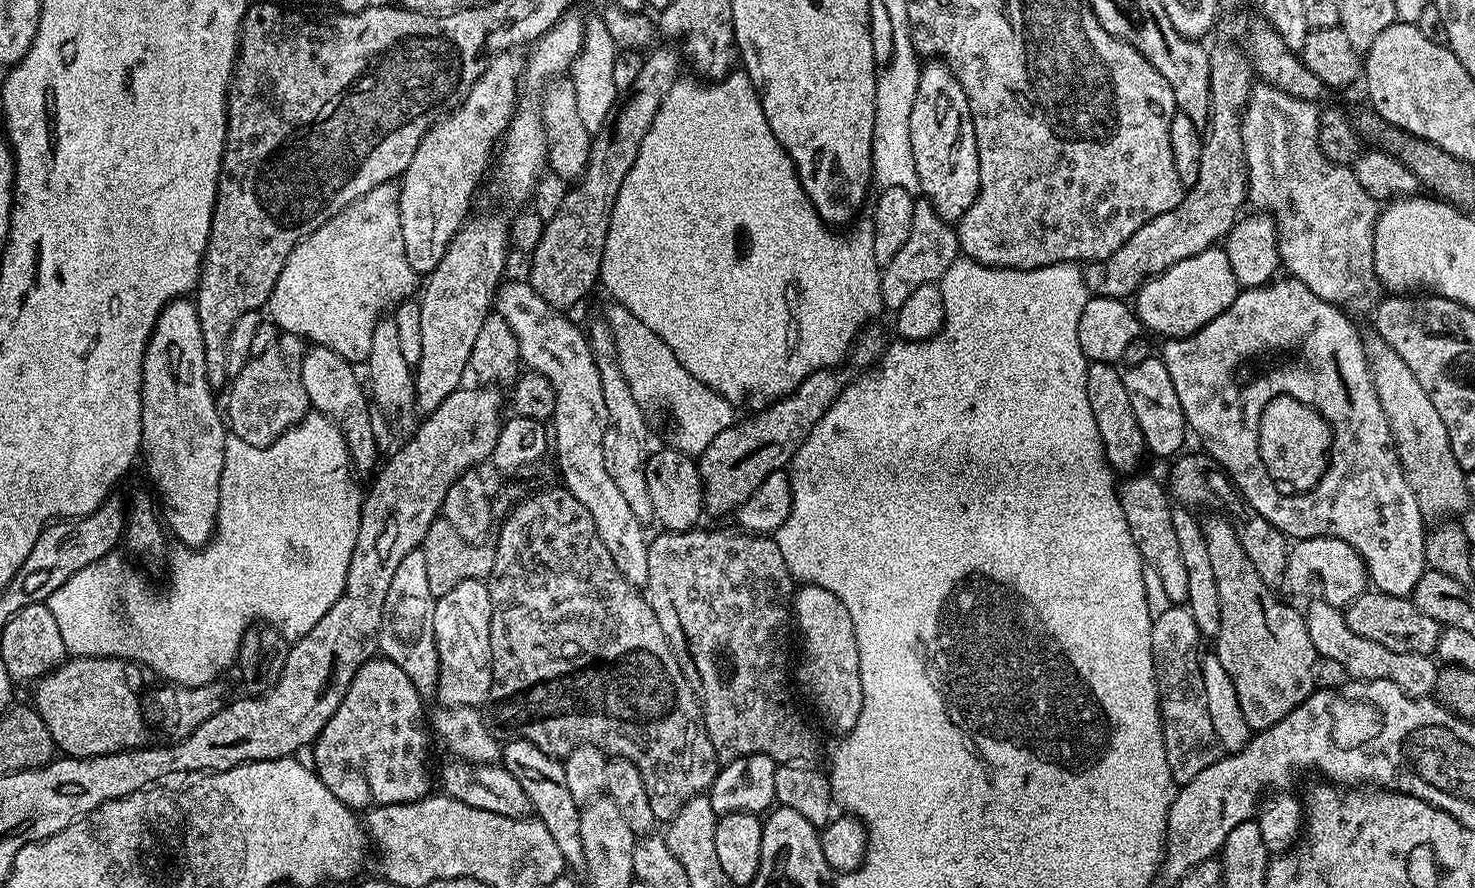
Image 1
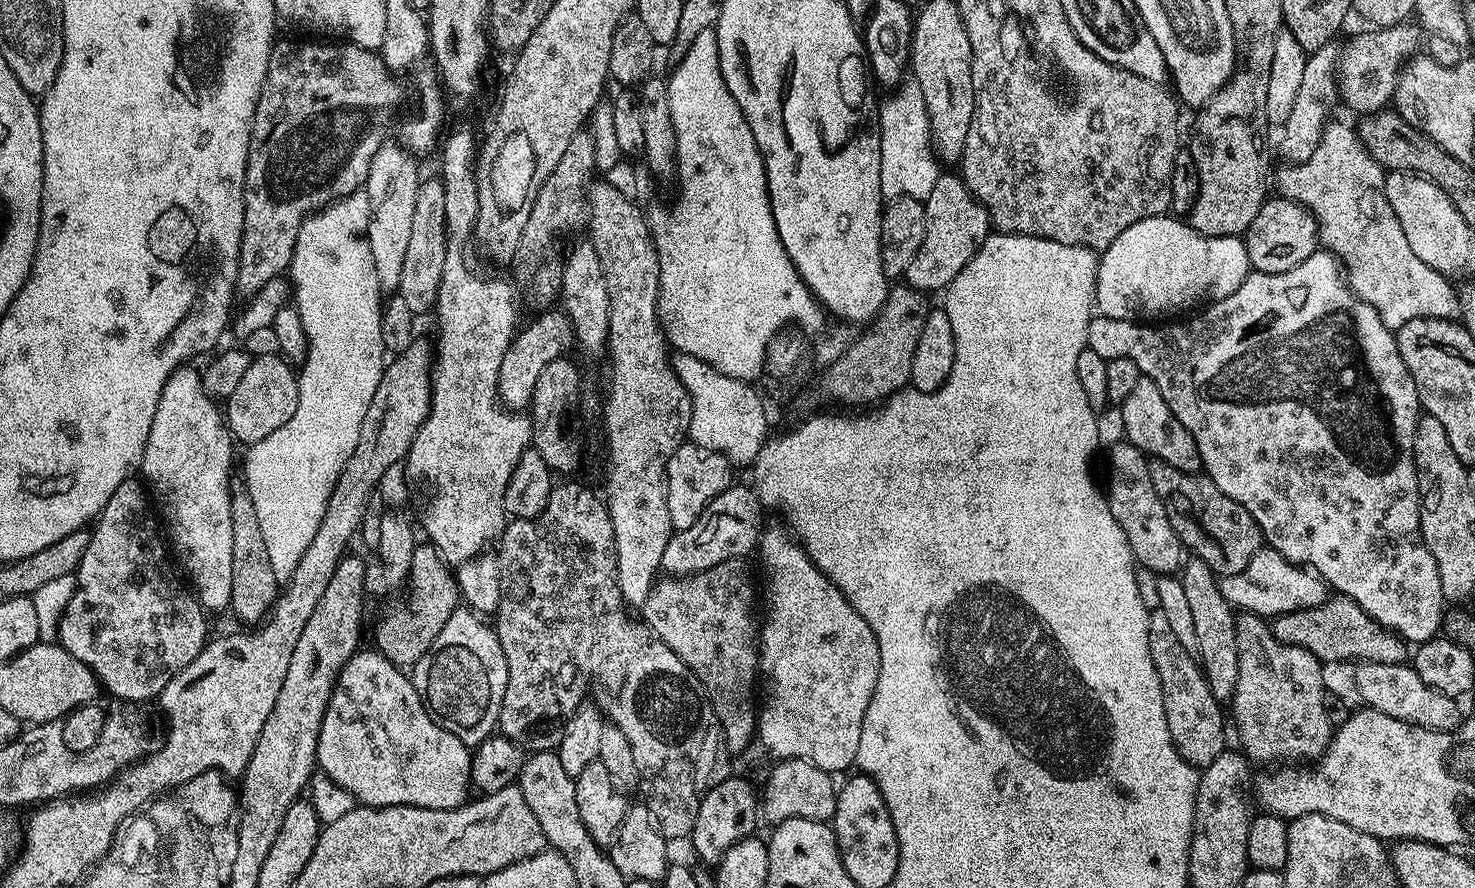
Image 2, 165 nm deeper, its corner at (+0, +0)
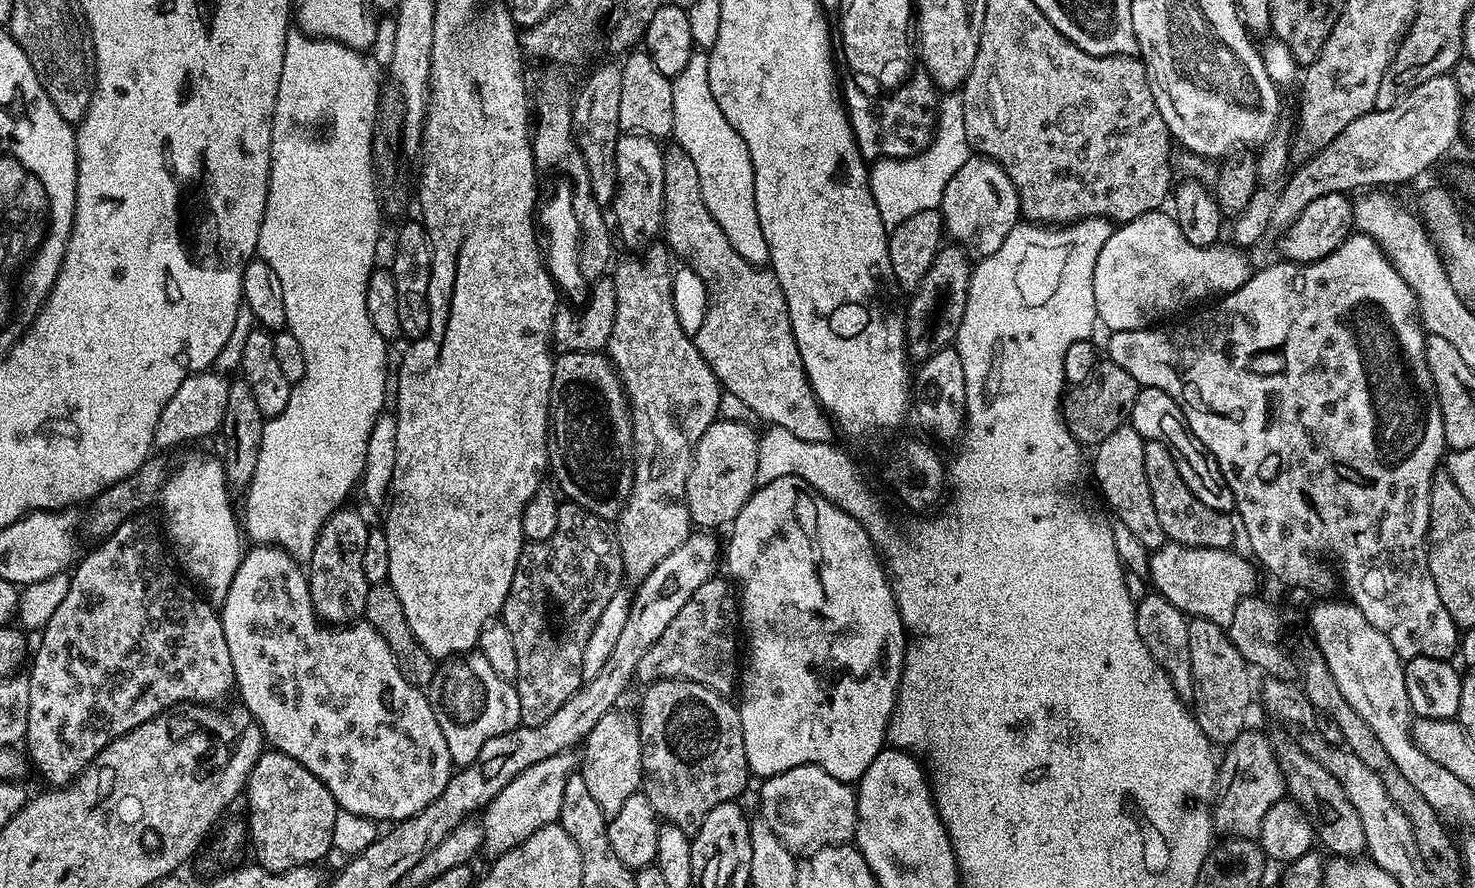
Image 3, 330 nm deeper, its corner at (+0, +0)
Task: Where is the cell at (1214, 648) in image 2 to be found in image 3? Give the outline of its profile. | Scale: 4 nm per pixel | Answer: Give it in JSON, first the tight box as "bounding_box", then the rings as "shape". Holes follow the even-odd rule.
{"bounding_box":[1188,617,1254,746],"shape":[[[1191,617],[1188,622],[1190,634],[1190,670],[1196,684],[1194,697],[1195,718],[1202,734],[1214,746],[1233,744],[1240,732],[1245,731],[1248,707],[1254,702],[1254,684],[1248,681],[1250,665],[1228,637],[1221,625],[1206,618]]]}

